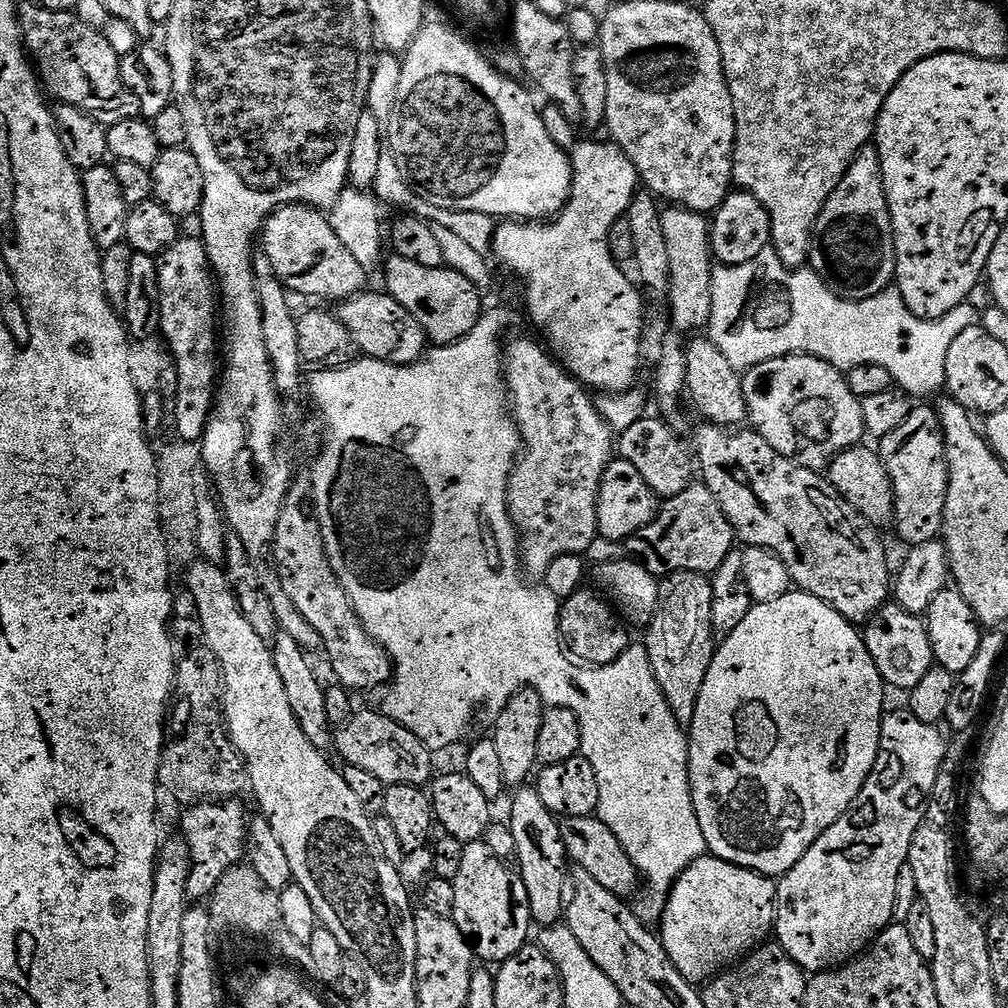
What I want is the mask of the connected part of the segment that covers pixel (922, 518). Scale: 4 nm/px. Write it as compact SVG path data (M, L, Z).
M920 410L913 411L898 430L878 444L878 455L892 485L894 525L908 546L928 546L941 535L944 522L944 491L948 489L948 466L944 462L942 436L937 425Z

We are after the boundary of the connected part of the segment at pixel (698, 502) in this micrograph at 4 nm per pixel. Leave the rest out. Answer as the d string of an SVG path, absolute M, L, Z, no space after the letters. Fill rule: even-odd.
M702 482L689 483L682 494L665 499L655 520L639 533L639 540L639 559L649 573L657 572L657 577L660 578L673 572L715 574L724 559L734 552L734 529L718 506L714 494L710 494L710 490Z

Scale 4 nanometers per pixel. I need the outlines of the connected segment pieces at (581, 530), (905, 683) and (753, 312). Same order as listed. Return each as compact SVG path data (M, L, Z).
M516 340L502 352L506 404L522 445L522 459L508 477L508 514L518 537L519 563L525 573L528 571L536 578L542 578L563 556L584 554L592 539L597 539L596 503L600 483L614 460L614 432L601 409L599 412L592 405L589 393L541 348L532 340Z
M885 606L875 612L867 621L866 627L868 629L862 632L864 647L881 681L889 689L897 688L903 694L911 693L912 688L918 686L918 682L922 682L922 678L926 678L928 671L934 667L932 643L925 621L901 608Z
M769 244L755 256L739 263L725 265L726 282L713 281L711 288L711 315L706 331L715 348L734 372L747 372L766 361L784 359L787 356L818 358L839 372L849 372L858 367L872 366L886 370L893 383L911 399L926 398L945 387L946 354L958 334L975 327L983 319L983 309L967 300L938 321L919 320L904 304L899 289L890 286L874 298L847 301L835 295L817 275L811 275L812 296L802 296L797 301L780 301L780 272L782 265L778 250Z

